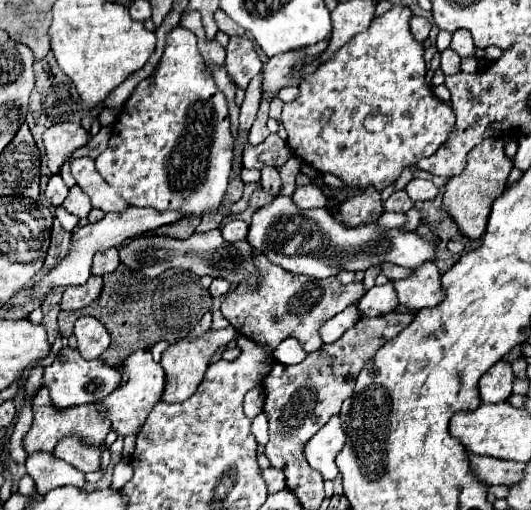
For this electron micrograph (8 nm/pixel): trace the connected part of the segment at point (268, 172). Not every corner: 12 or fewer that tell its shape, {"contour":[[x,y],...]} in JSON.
{"contour":[[275,167],[261,171],[261,187],[271,197],[281,195],[281,177]]}

